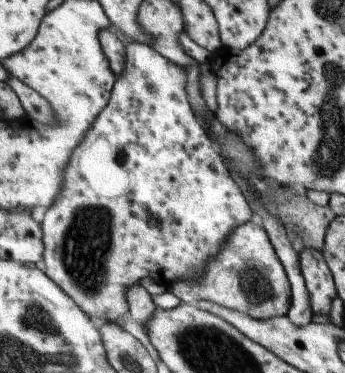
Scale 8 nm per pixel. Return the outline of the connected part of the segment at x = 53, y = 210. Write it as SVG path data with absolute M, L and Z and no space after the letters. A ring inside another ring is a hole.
M135 41L128 44L127 70L123 70L123 74L115 81L110 104L99 114L98 120L94 122L90 132L83 138L82 144L74 150L74 156L65 170L66 182L62 194L59 194L55 205L47 209L44 214L42 224L46 244L44 253L46 273L55 282L58 282L59 286L62 286L63 290L70 294L71 298L74 298L75 302L88 315L98 317L104 323L113 323L113 320L129 312L127 292L131 286L141 285L144 278L152 278L159 283L168 285L173 282L197 282L199 278L203 278L207 264L211 262L211 258L215 258L221 252L223 244L228 241L234 230L253 221L254 213L247 198L243 196L241 188L227 169L215 142L207 134L192 109L190 95L187 92L187 82L189 81L190 71L187 70L187 66L179 66L177 62L171 62L171 59L165 58L152 46Z

